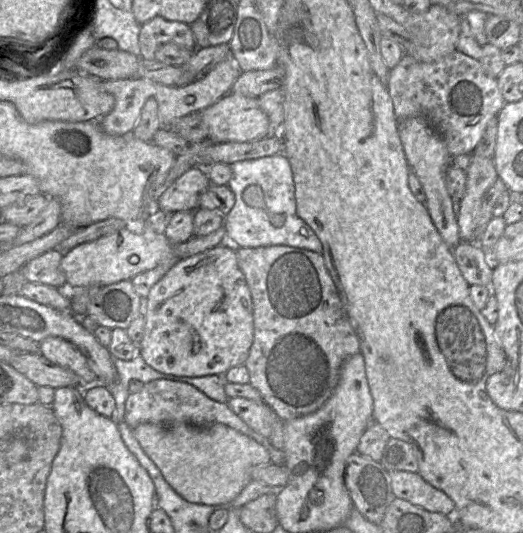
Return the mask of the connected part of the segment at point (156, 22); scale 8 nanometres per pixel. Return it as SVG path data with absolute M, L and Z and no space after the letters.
M160 15L141 24L139 33L139 47L141 58L147 60L155 59L156 49L164 43L172 42L190 50L199 48L190 25L170 21Z

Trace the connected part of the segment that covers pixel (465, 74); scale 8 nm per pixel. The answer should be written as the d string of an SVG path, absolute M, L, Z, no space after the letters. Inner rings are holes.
M458 50L432 63L422 63L405 54L399 64L390 71L387 88L397 120L400 122L411 117L424 117L443 138L451 157L473 154L487 125L498 116L505 104L497 79L486 75L479 60Z

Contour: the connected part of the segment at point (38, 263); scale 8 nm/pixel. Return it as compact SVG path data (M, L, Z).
M60 249L47 251L27 262L20 270L28 282L67 290L66 277L60 266L63 255Z

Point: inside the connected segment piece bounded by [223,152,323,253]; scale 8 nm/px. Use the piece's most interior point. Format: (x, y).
(277, 223)

